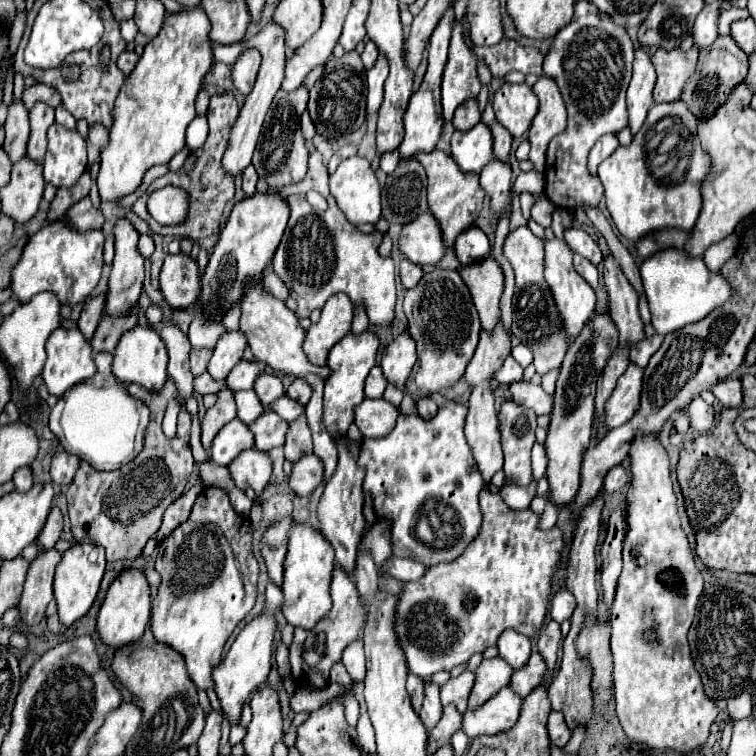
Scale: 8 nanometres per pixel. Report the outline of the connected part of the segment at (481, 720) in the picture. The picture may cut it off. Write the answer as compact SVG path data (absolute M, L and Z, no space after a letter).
M509 686L499 692L499 696L493 696L479 708L479 712L465 712L463 714L463 732L469 738L477 738L481 734L499 734L507 732L515 726L519 720L523 706L523 698L515 694Z

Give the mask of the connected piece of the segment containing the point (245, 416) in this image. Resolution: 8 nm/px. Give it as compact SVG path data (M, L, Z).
M253 390L235 392L235 402L237 402L237 418L245 424L253 424L265 412Z

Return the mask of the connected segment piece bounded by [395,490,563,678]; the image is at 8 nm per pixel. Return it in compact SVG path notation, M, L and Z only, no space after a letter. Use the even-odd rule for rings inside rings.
M483 490L479 504L483 512L483 526L471 546L467 546L457 560L427 568L423 580L419 580L419 584L405 584L399 596L395 630L405 650L409 670L421 678L465 664L473 654L495 646L497 638L509 628L531 638L545 626L549 602L553 598L553 576L563 552L561 528L553 526L551 530L541 530L539 514L531 508L513 510L505 506L501 492Z

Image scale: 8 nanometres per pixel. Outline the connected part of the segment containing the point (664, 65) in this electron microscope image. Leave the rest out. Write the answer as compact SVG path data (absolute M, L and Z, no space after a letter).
M693 46L687 52L681 48L673 48L673 50L659 48L651 56L653 66L657 70L657 84L653 90L653 98L657 104L671 102L681 96L683 86L695 72L697 54L699 54L699 48Z

